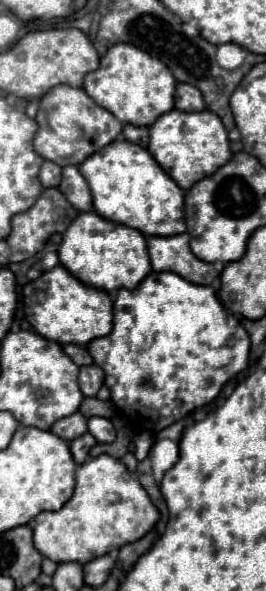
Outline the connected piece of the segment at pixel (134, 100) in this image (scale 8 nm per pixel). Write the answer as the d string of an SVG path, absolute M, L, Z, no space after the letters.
M118 43L106 51L106 55L100 59L100 67L84 77L84 91L106 111L110 111L114 117L118 117L122 123L130 123L136 127L150 127L160 115L174 109L174 89L176 81L170 75L168 67L144 51L138 51L138 47L130 47L128 43Z

